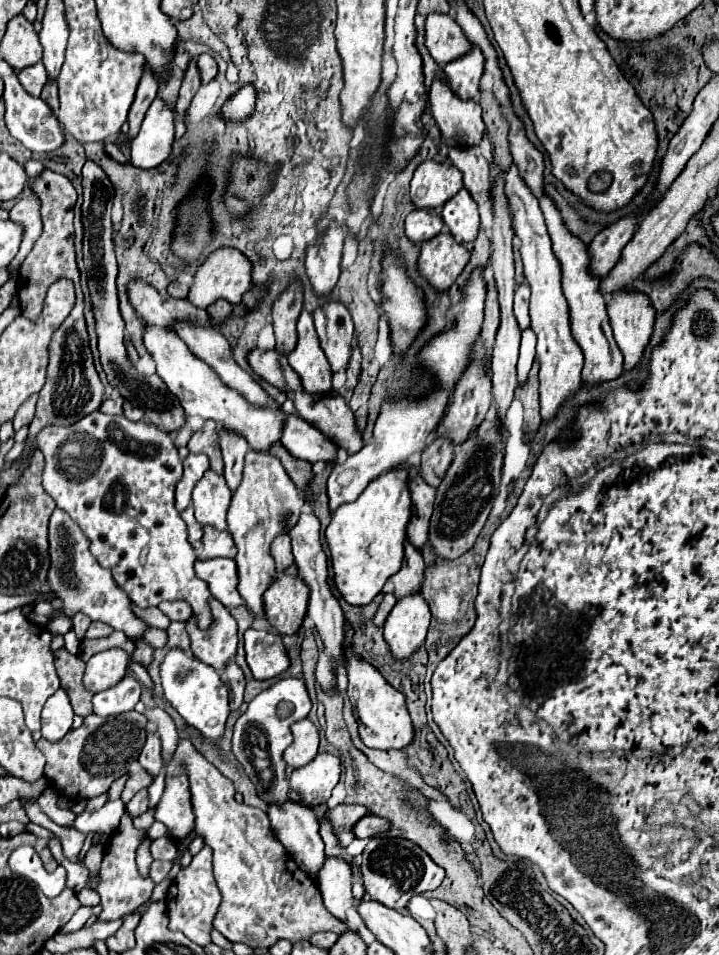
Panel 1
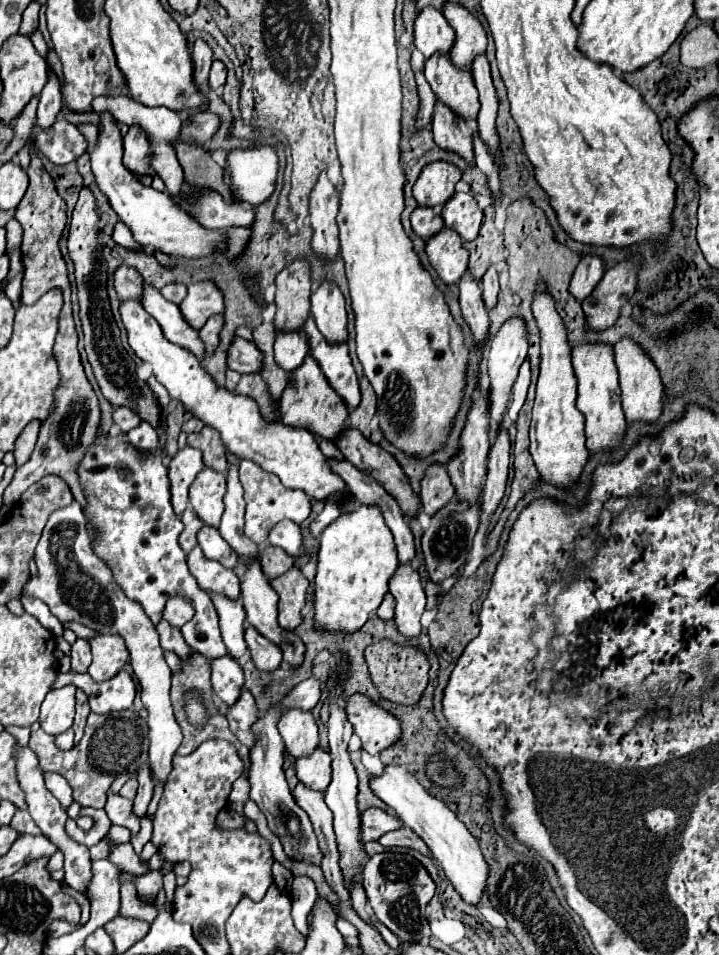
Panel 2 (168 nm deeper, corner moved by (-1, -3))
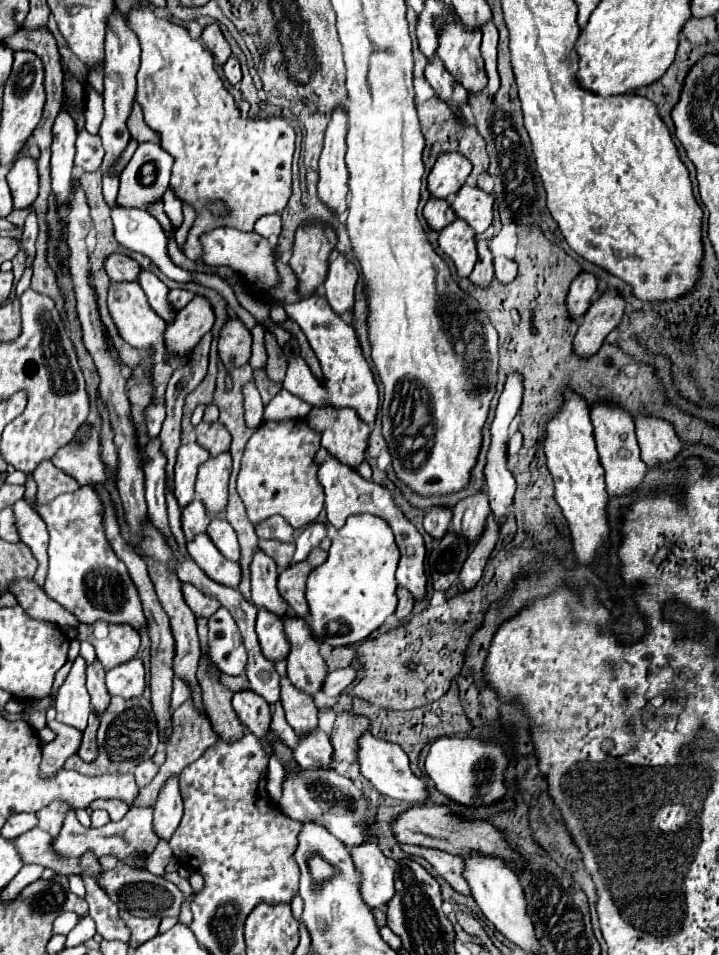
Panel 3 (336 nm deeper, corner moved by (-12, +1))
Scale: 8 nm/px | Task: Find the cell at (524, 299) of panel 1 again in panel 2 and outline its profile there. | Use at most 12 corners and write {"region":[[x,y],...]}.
{"region":[[508,318],[488,350],[490,442],[528,352],[528,326]]}

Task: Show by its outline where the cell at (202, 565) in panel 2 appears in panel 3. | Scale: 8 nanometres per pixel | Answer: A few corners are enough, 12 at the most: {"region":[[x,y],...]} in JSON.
{"region":[[207,534],[187,552],[211,580],[237,588],[239,564],[227,560]]}

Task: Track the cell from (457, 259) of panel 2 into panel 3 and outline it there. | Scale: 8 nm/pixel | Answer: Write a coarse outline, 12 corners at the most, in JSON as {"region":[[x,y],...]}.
{"region":[[457,218],[439,232],[439,248],[467,278],[477,262],[475,232]]}

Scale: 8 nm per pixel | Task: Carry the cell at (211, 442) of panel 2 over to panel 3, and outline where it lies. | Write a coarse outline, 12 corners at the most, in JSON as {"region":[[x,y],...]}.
{"region":[[217,422],[195,426],[197,442],[211,456],[227,452],[229,430]]}

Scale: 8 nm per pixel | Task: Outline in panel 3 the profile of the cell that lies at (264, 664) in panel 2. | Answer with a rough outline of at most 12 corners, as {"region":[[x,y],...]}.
{"region":[[265,608],[257,614],[257,638],[271,662],[287,658],[283,622]]}

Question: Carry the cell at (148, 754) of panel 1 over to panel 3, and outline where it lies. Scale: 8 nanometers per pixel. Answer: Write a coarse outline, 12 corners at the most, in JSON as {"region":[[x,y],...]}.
{"region":[[69,810],[55,850],[67,858],[109,854],[131,868],[151,856],[159,838],[151,810],[83,828]]}

